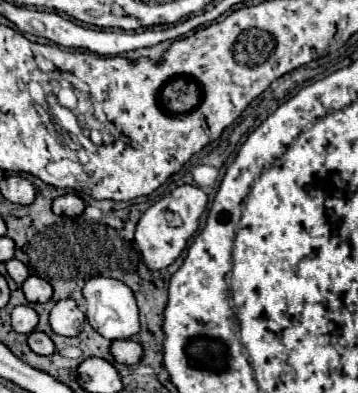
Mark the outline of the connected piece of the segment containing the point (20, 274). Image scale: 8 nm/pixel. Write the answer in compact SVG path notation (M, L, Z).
M12 258L12 260L8 260L8 262L6 262L6 270L8 270L10 278L12 278L16 284L22 284L22 282L30 276L30 272L28 272L26 264L22 264L22 262L20 262L20 260L16 260L16 258Z

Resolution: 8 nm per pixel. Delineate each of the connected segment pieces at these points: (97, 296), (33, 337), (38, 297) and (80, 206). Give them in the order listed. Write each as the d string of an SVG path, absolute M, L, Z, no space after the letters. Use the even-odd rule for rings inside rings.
M90 278L84 286L84 298L86 298L86 318L90 326L100 332L108 340L122 340L138 334L140 322L138 322L138 306L132 290L114 278Z
M32 332L28 336L28 346L36 352L36 354L42 354L42 356L50 356L54 352L54 342L50 340L48 334L44 332Z
M30 276L26 282L24 282L24 286L22 286L22 290L24 290L24 294L26 294L26 298L28 298L28 302L48 302L50 298L52 298L52 286L46 282L46 280L42 280L42 278L38 278L38 276Z
M64 194L54 200L52 208L56 214L62 214L62 216L80 216L84 212L86 204L78 194Z

